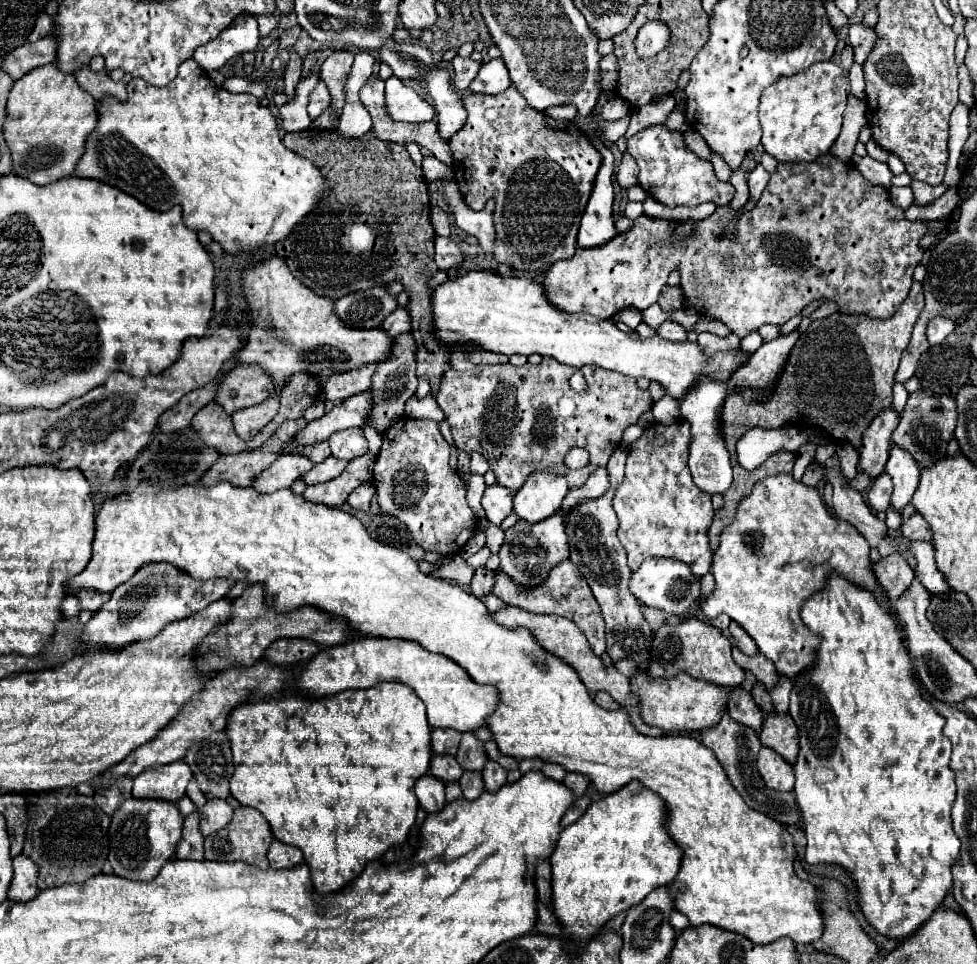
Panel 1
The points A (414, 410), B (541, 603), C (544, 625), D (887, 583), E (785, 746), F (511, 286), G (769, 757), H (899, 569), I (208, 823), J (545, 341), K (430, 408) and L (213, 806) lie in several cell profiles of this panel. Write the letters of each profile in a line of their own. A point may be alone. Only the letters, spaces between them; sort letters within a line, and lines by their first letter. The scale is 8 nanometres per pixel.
A K
B
C
D H
E
F J
G
I L

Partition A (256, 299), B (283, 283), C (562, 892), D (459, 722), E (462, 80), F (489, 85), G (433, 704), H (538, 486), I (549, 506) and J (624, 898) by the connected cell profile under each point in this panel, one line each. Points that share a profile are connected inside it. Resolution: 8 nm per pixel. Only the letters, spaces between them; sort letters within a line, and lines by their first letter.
A B
C J
D G
E
F
H I

